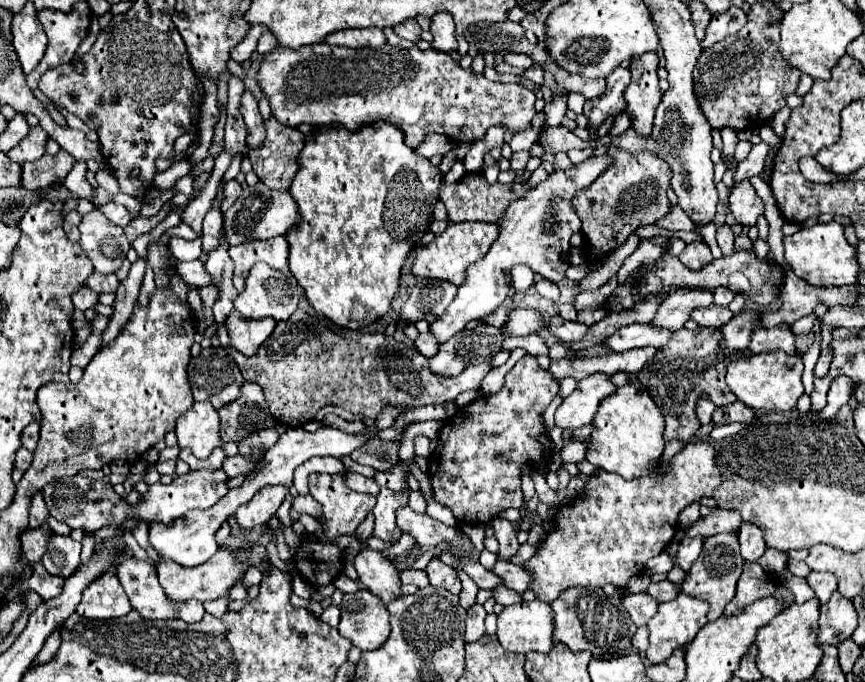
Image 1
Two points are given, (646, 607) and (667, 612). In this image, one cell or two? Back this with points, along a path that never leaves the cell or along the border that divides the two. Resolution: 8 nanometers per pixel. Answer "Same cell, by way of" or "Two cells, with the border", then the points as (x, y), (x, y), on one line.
Two cells, with the border (647, 626), (648, 621), (656, 614), (659, 604)

